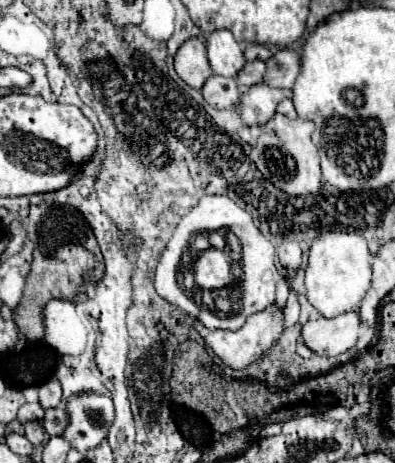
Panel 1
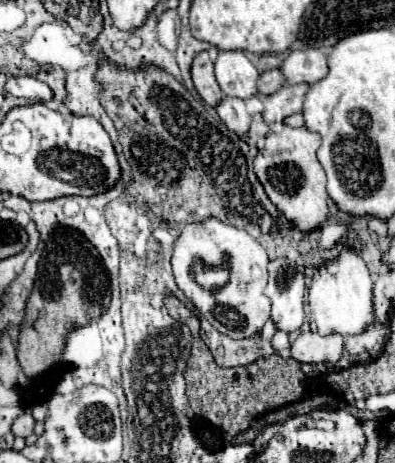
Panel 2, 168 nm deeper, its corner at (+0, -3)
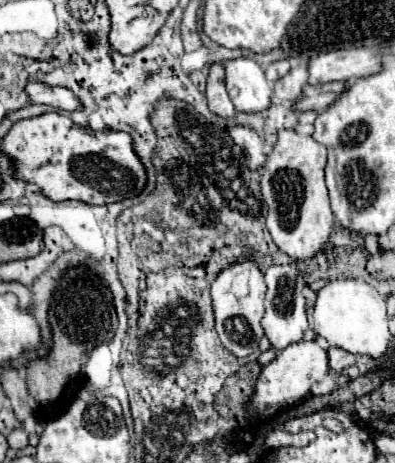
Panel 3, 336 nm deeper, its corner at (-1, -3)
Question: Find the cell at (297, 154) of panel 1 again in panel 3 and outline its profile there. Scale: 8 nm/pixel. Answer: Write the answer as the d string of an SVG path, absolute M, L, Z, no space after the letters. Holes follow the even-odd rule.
M282 129L278 143L262 169L262 195L268 205L266 229L276 247L292 259L312 259L318 255L334 229L330 197L324 183L326 147L312 137Z

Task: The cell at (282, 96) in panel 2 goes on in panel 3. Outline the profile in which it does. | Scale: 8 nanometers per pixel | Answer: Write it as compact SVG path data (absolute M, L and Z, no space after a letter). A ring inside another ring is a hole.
M330 83L330 85L318 85L318 89L314 89L312 85L306 87L306 93L302 97L302 101L296 101L300 111L308 111L314 109L318 113L324 113L330 105L336 103L336 99L346 91L346 83Z

